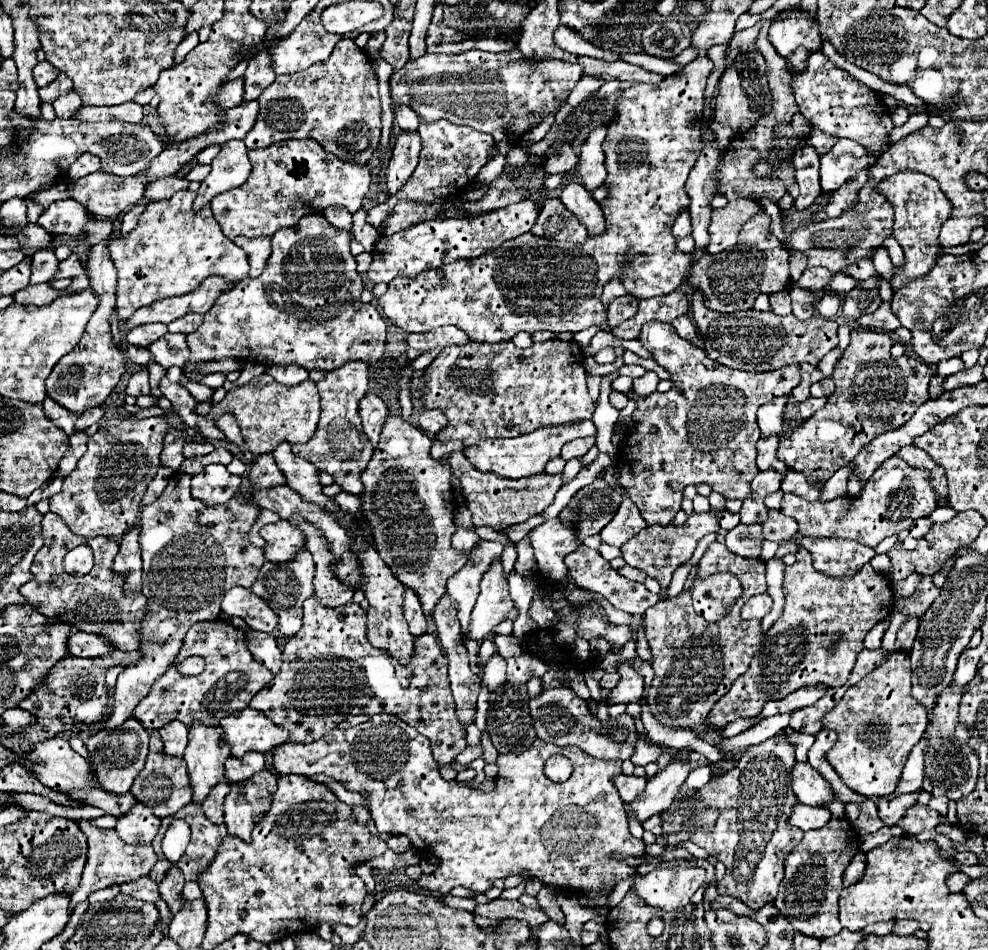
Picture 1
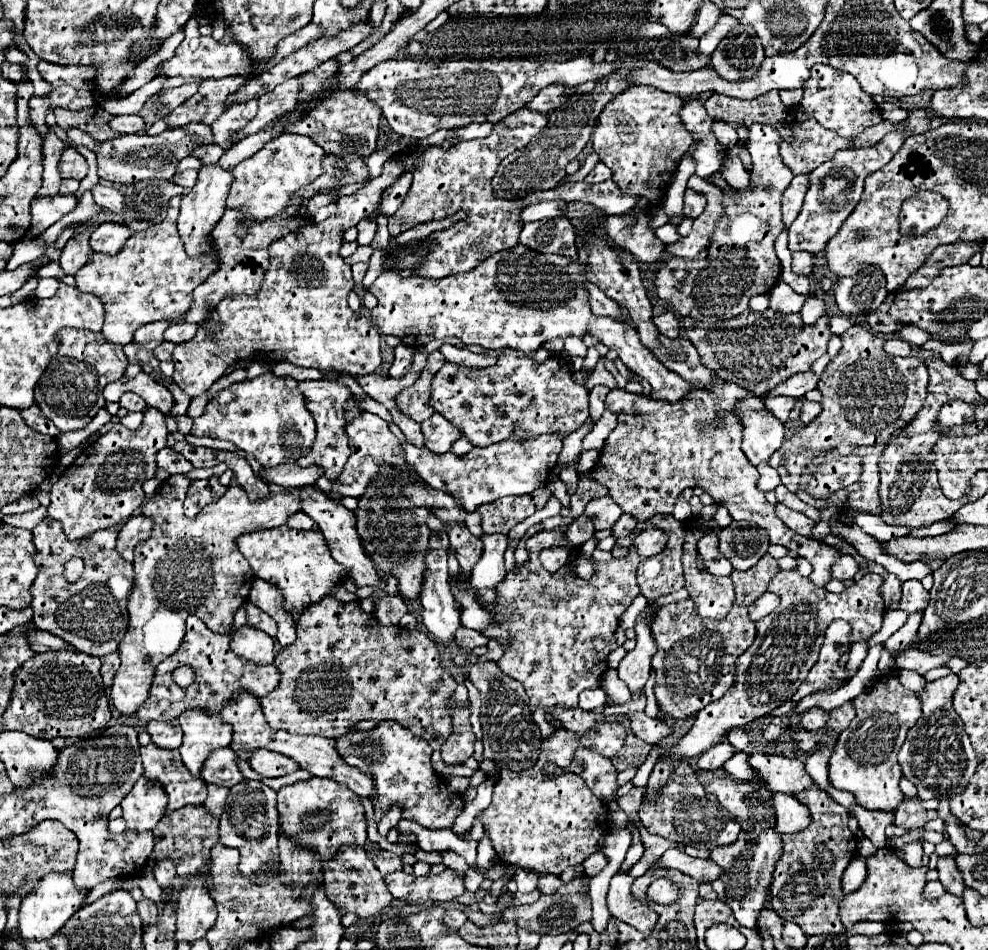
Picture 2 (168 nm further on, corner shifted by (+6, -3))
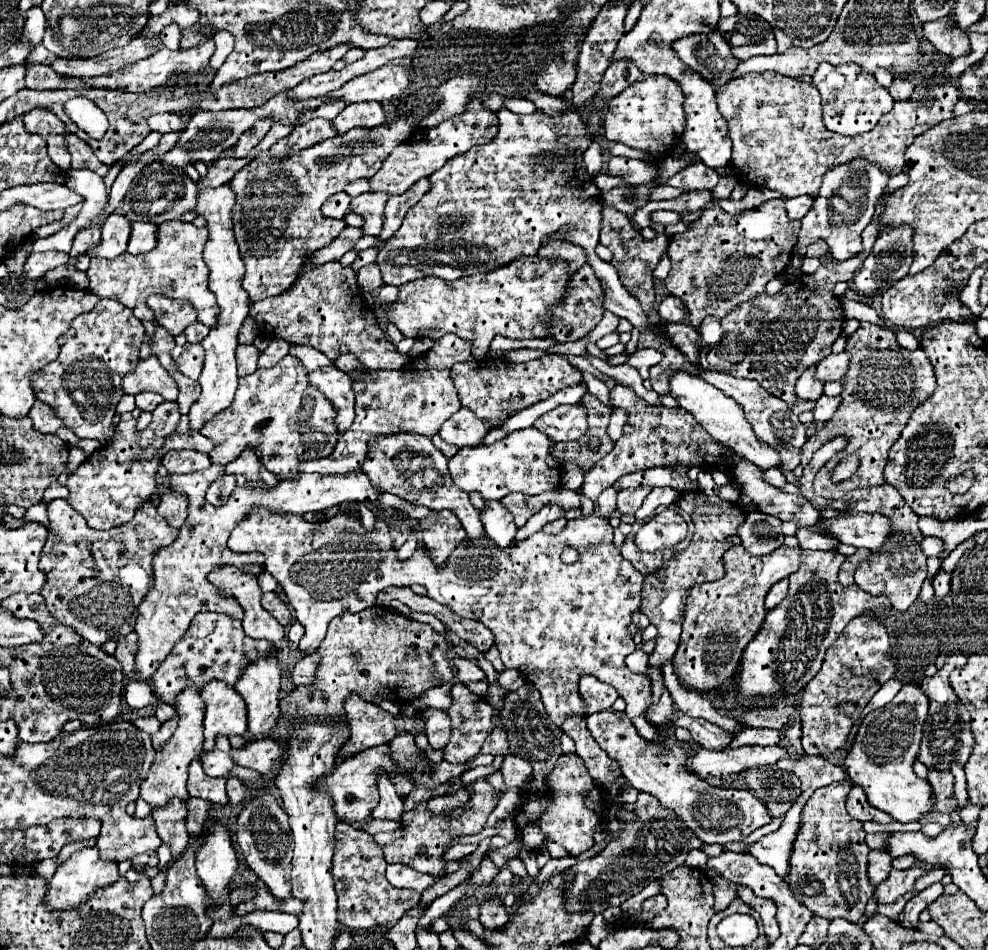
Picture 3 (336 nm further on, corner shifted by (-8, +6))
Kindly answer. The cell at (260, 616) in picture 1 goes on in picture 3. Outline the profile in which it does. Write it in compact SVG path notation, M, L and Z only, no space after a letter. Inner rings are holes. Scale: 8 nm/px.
M275 592L263 594L261 602L263 602L263 606L269 610L269 614L277 618L277 622L281 622L283 626L289 626L289 624L291 624L291 612L289 612L287 604L285 604Z

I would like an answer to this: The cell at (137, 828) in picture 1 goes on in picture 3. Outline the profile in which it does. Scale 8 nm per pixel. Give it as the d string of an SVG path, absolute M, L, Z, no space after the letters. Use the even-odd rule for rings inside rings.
M193 686L183 690L183 694L177 696L175 708L179 712L179 728L169 738L169 742L157 752L155 762L149 770L149 776L141 784L141 798L151 808L167 806L167 804L171 804L171 798L179 798L183 802L189 798L189 792L185 788L185 784L187 784L187 766L191 764L193 758L201 756L201 746L203 746L203 702L199 698L199 690L195 690Z

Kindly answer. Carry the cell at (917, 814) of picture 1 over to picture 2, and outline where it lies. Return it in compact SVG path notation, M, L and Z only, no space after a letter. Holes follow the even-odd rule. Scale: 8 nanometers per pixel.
M903 799L901 807L897 809L895 815L895 825L903 829L921 829L927 821L935 819L937 811L927 811L923 809L919 799Z

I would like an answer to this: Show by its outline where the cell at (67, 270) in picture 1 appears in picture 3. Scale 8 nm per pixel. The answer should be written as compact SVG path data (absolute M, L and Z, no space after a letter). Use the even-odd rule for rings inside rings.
M111 214L101 232L101 242L95 244L87 256L101 256L101 258L117 258L117 254L123 254L127 250L129 240L129 220L121 214Z

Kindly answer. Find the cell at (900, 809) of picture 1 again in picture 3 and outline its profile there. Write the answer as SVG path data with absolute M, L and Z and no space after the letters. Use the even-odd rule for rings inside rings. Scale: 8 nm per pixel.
M853 786L851 788L851 792L847 796L847 812L853 818L859 818L861 822L865 822L865 820L873 820L873 822L879 822L879 824L891 824L891 822L895 822L889 814L883 814L881 810L875 810L867 802L867 796L863 794L861 786Z

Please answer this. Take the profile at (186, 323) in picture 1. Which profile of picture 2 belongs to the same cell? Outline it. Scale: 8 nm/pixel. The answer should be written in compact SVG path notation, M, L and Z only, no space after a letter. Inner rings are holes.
M173 323L167 331L165 331L165 341L171 341L171 343L185 343L189 339L195 337L199 325L195 323Z

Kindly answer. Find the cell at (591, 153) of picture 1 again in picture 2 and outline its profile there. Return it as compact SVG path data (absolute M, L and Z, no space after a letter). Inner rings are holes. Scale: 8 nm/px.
M597 163L595 169L585 177L585 181L587 183L603 183L603 181L611 179L611 175L613 175L613 171L605 163Z

